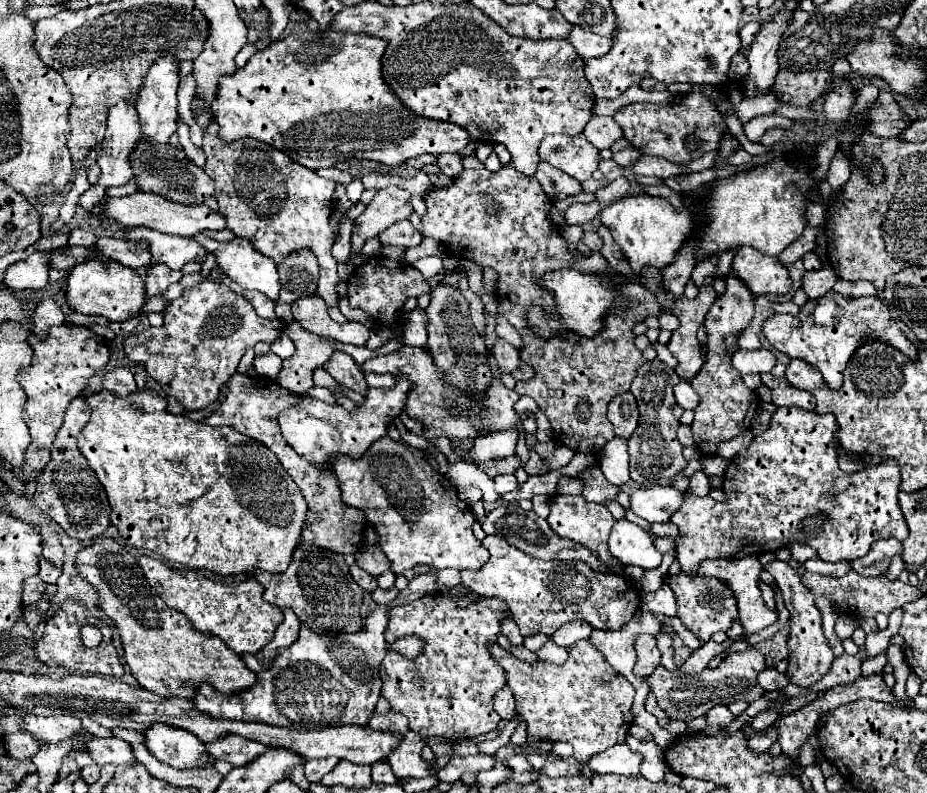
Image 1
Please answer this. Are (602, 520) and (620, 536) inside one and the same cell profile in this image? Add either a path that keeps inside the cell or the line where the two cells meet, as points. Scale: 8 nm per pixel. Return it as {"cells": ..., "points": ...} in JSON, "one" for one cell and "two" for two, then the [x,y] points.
{"cells":"two","points":[[615,521],[607,541],[607,547],[609,548],[610,554],[615,559],[618,559],[619,563],[623,564],[623,567]]}

